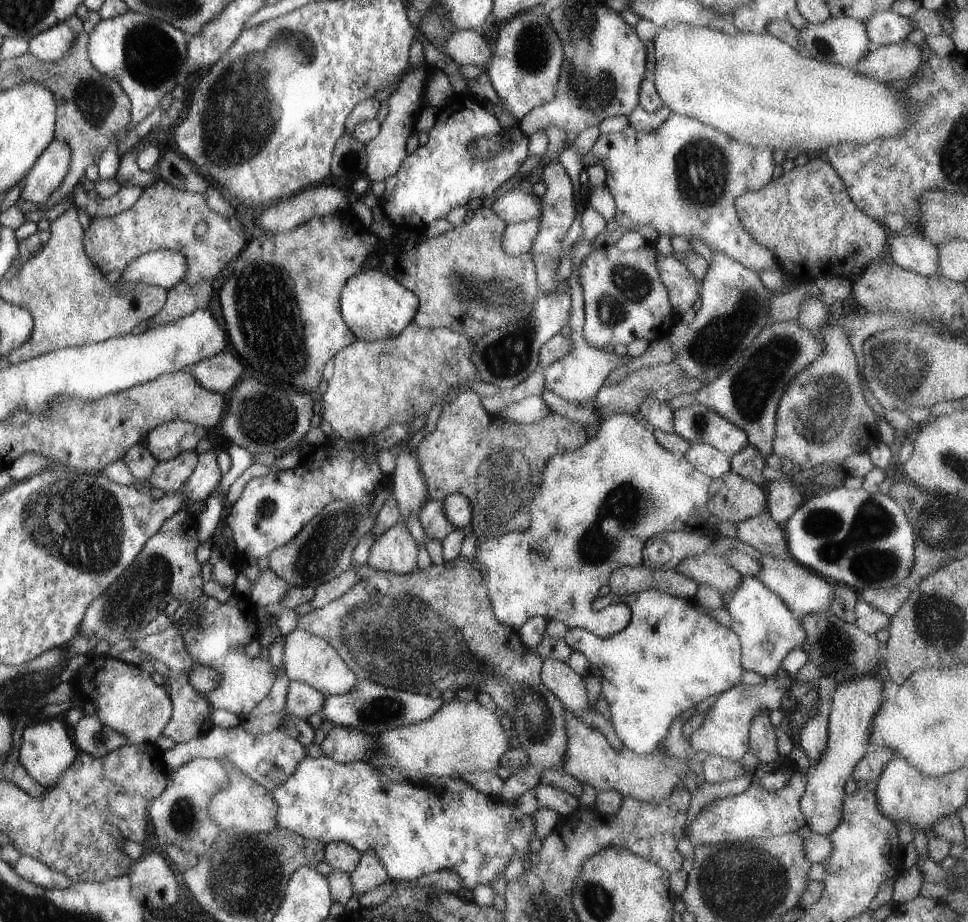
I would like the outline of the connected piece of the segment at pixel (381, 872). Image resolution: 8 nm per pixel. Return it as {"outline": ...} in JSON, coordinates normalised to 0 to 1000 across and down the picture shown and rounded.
{"outline":[[[384,923],[373,926],[370,939],[362,947],[365,967],[370,972],[404,954]]]}

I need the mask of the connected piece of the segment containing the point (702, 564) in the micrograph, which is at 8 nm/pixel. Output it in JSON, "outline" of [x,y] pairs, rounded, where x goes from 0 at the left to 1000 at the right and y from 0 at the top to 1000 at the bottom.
{"outline":[[[725,600],[702,608],[697,619],[722,634],[729,633],[746,645],[749,642],[757,644],[769,627],[758,618],[744,602]]]}

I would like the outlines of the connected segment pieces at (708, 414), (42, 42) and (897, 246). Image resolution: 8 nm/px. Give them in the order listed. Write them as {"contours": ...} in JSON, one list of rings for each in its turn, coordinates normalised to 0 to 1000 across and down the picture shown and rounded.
{"contours":[[[[717,437],[695,447],[696,466],[713,482],[729,480],[756,496],[774,479],[771,469],[726,438]]],[[[76,15],[65,25],[38,37],[30,46],[30,57],[42,67],[57,68],[71,55],[85,33],[86,22]]],[[[938,248],[919,254],[915,277],[928,289],[952,299],[970,297],[968,267],[957,260],[950,252]]]]}

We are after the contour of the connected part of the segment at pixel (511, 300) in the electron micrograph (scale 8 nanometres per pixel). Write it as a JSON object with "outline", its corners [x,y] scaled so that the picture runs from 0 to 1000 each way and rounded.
{"outline":[[[496,225],[490,234],[476,244],[445,259],[437,258],[425,272],[417,273],[408,284],[407,302],[433,323],[433,335],[427,347],[433,355],[461,355],[488,366],[491,370],[525,351],[535,338],[544,339],[557,322],[558,312],[552,285],[545,274],[528,279],[519,271],[517,259],[522,239],[507,226]]]}

